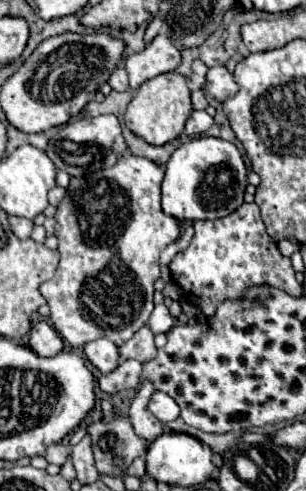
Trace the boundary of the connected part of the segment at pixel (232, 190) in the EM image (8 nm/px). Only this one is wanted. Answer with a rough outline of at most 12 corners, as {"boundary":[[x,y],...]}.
{"boundary":[[198,136],[166,164],[162,210],[214,220],[244,204],[248,168]]}

